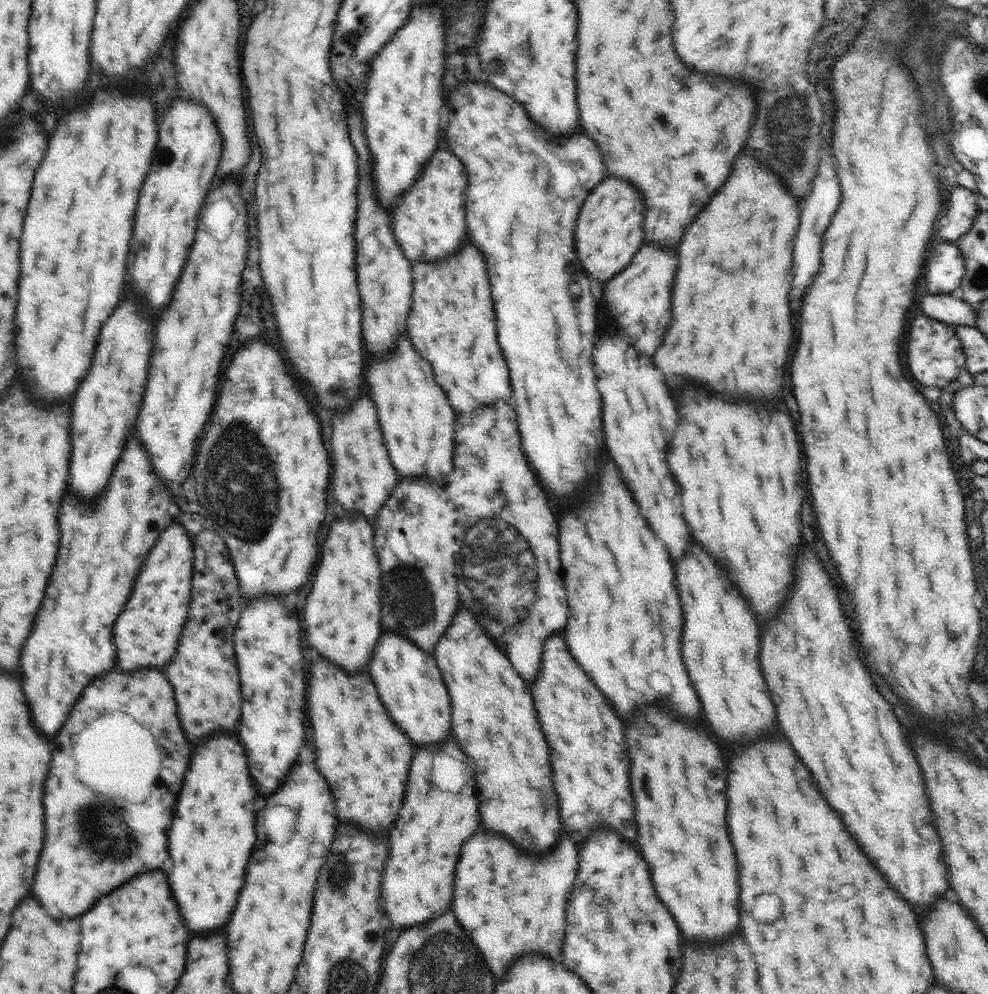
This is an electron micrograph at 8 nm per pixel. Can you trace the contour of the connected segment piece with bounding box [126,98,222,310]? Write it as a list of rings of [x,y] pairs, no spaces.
[[[176,98],[160,124],[156,160],[152,160],[152,168],[140,190],[134,236],[126,264],[126,282],[130,282],[130,286],[156,310],[162,310],[170,302],[172,290],[182,274],[182,266],[186,264],[194,242],[198,212],[210,192],[220,156],[222,136],[212,112],[202,104]]]

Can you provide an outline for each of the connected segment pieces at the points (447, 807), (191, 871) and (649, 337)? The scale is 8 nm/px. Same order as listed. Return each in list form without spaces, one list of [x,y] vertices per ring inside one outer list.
[[[436,744],[414,752],[412,768],[408,772],[406,798],[390,832],[392,846],[382,882],[382,898],[392,920],[392,928],[412,928],[414,924],[430,920],[432,914],[444,914],[450,908],[456,864],[460,858],[458,852],[462,842],[474,834],[480,822],[474,778],[470,778],[458,794],[440,792],[432,784],[432,758],[438,750],[440,746]]]
[[[220,732],[198,744],[196,754],[192,756],[188,772],[184,776],[184,786],[176,804],[174,824],[168,834],[168,850],[174,862],[168,880],[172,886],[172,894],[180,906],[180,912],[186,920],[186,926],[192,934],[208,934],[220,930],[236,908],[238,894],[246,878],[246,866],[256,844],[256,796],[258,792],[252,784],[248,772],[248,758],[238,734]]]
[[[646,244],[632,258],[630,266],[622,270],[614,280],[610,280],[604,290],[606,306],[616,306],[612,308],[618,314],[616,324],[626,330],[630,344],[634,344],[642,354],[652,356],[656,348],[660,348],[666,336],[666,330],[670,326],[670,320],[672,320],[670,296],[672,296],[676,268],[678,268],[678,256],[672,248]]]

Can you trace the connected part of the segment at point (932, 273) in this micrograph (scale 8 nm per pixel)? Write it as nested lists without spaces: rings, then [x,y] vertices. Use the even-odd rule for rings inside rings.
[[[948,242],[938,244],[928,260],[926,290],[934,295],[952,295],[962,284],[965,268],[965,256],[959,246]]]

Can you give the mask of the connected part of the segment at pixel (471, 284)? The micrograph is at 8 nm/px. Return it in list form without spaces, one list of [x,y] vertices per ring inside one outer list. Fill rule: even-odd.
[[[466,240],[458,254],[448,256],[440,262],[418,262],[412,268],[414,292],[412,292],[412,310],[408,318],[408,336],[412,338],[414,348],[426,358],[436,374],[438,386],[444,388],[452,408],[456,412],[472,412],[478,406],[494,404],[498,398],[510,396],[510,378],[508,364],[500,352],[496,340],[496,314],[490,296],[490,280],[486,274],[486,260],[478,248]]]

